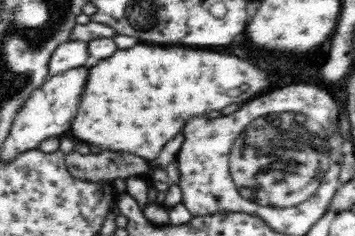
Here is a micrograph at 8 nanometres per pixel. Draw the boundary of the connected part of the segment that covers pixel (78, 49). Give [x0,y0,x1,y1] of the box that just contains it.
[50,40,89,76]

